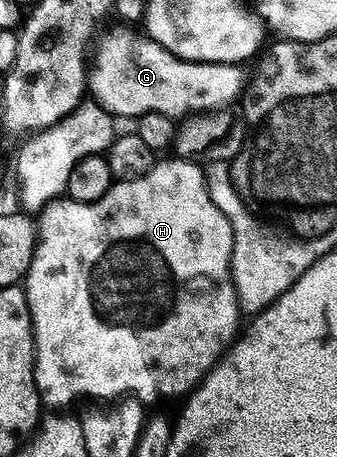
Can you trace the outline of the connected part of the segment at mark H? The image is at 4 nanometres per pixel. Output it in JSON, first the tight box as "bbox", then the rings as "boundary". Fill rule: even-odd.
{"bbox":[24,156,240,408],"boundary":[[[170,156],[167,162],[155,161],[153,168],[144,176],[127,182],[115,181],[108,192],[104,192],[104,196],[95,202],[73,202],[69,196],[63,196],[42,207],[36,218],[34,255],[24,279],[26,303],[34,329],[34,379],[41,401],[45,405],[47,402],[54,406],[50,408],[66,408],[69,402],[83,395],[98,398],[94,400],[117,400],[123,396],[133,396],[143,404],[151,404],[157,398],[172,398],[176,394],[189,395],[230,349],[240,330],[238,297],[234,292],[234,281],[230,278],[233,243],[232,224],[228,224],[228,216],[224,216],[224,212],[212,204],[203,167],[189,158]]]}

